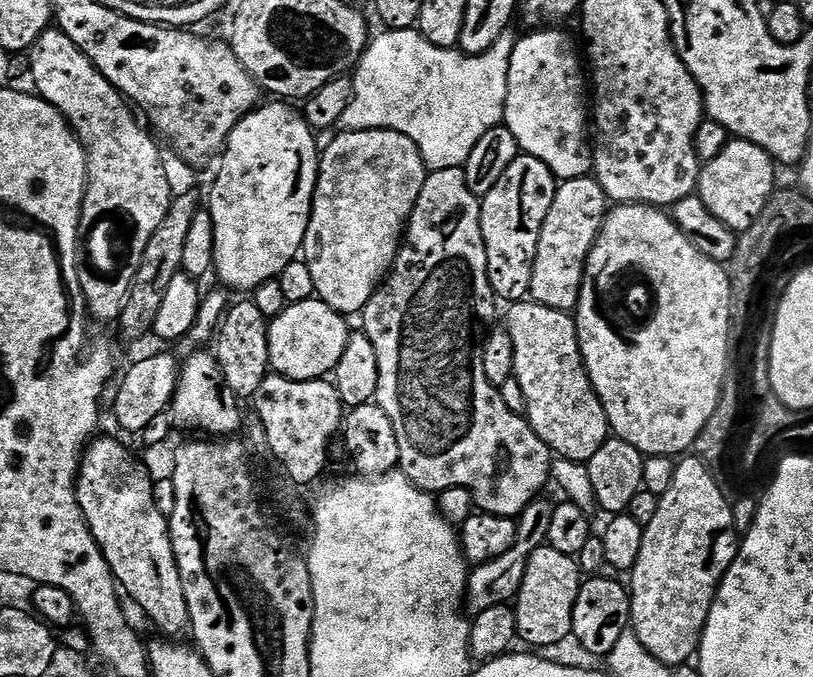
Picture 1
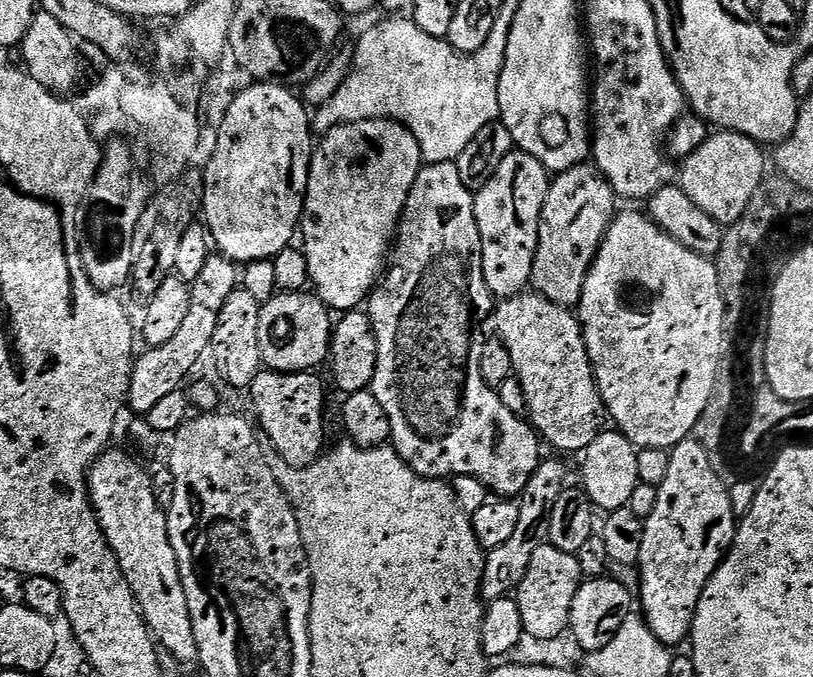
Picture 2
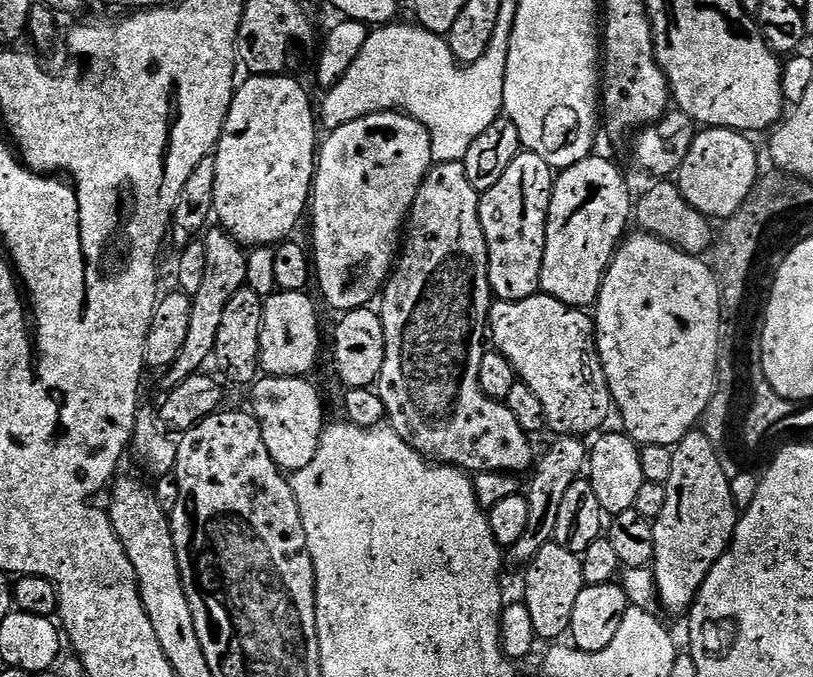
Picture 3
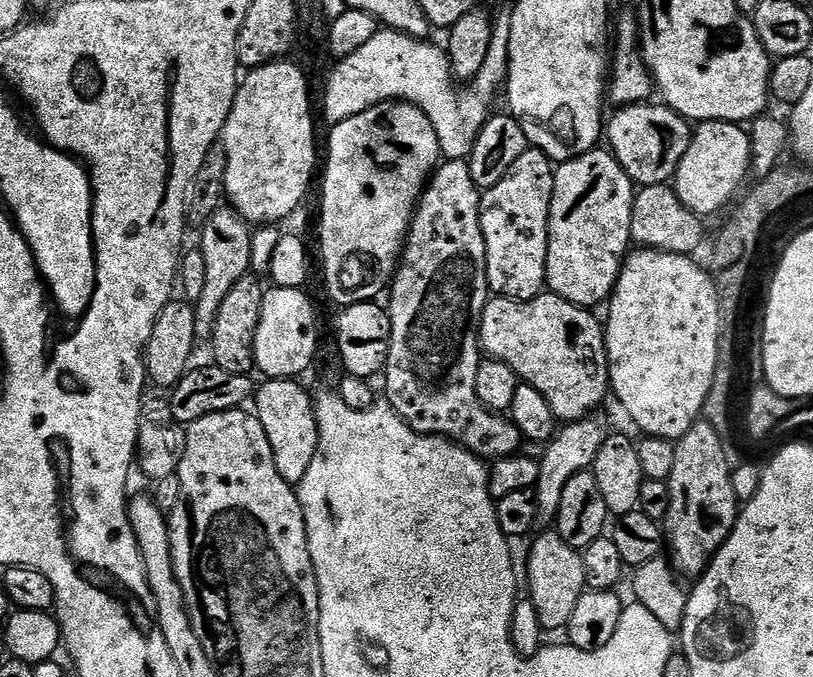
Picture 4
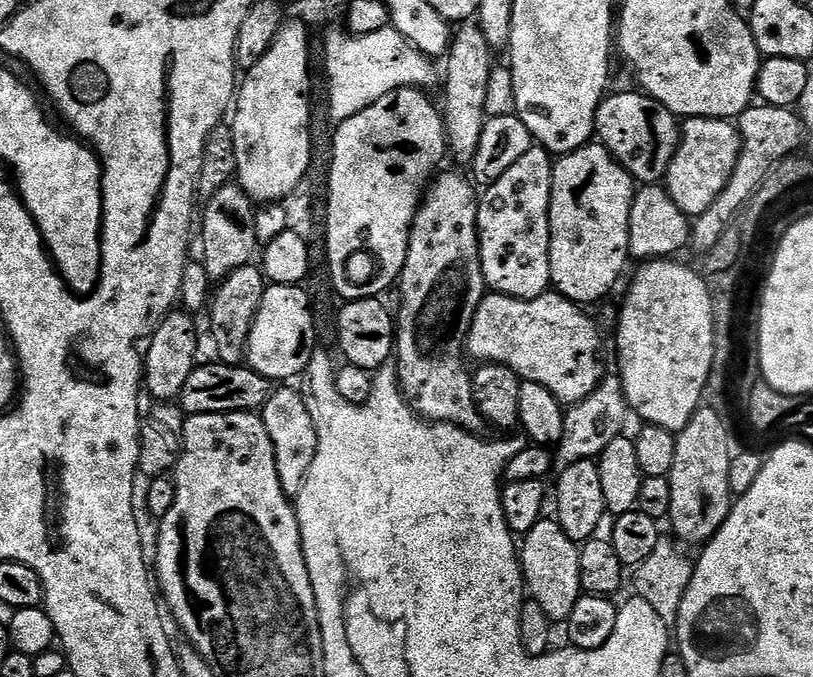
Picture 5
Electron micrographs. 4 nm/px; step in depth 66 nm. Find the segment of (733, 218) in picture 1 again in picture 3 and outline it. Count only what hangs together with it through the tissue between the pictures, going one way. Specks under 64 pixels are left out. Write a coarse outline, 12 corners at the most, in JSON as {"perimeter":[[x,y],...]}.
{"perimeter":[[705,127],[678,169],[694,210],[723,222],[762,176],[733,128]]}

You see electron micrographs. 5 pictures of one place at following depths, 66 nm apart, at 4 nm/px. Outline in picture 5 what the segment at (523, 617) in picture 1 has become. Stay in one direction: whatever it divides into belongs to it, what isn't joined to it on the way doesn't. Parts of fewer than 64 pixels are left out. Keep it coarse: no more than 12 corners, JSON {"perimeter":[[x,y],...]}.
{"perimeter":[[554,518],[522,537],[527,595],[567,622],[582,595],[578,545]]}

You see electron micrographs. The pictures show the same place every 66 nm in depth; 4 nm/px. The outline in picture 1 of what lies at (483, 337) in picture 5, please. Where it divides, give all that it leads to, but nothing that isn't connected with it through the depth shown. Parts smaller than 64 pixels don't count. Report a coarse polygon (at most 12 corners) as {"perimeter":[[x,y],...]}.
{"perimeter":[[516,302],[515,379],[528,425],[586,462],[610,438],[576,321]]}

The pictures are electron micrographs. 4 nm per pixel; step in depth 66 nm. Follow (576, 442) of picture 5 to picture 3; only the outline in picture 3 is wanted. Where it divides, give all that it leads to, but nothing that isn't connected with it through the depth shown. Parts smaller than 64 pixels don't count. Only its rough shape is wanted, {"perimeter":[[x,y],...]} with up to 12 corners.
{"perimeter":[[557,437],[526,488],[525,534],[508,550],[527,564],[554,538],[563,495],[587,465],[587,443]]}

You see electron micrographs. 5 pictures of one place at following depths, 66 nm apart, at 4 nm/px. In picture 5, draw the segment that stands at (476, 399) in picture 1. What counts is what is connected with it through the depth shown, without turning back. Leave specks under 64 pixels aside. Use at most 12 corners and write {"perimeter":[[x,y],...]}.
{"perimeter":[[441,171],[398,281],[394,379],[479,433],[466,361],[486,295],[477,189]]}

